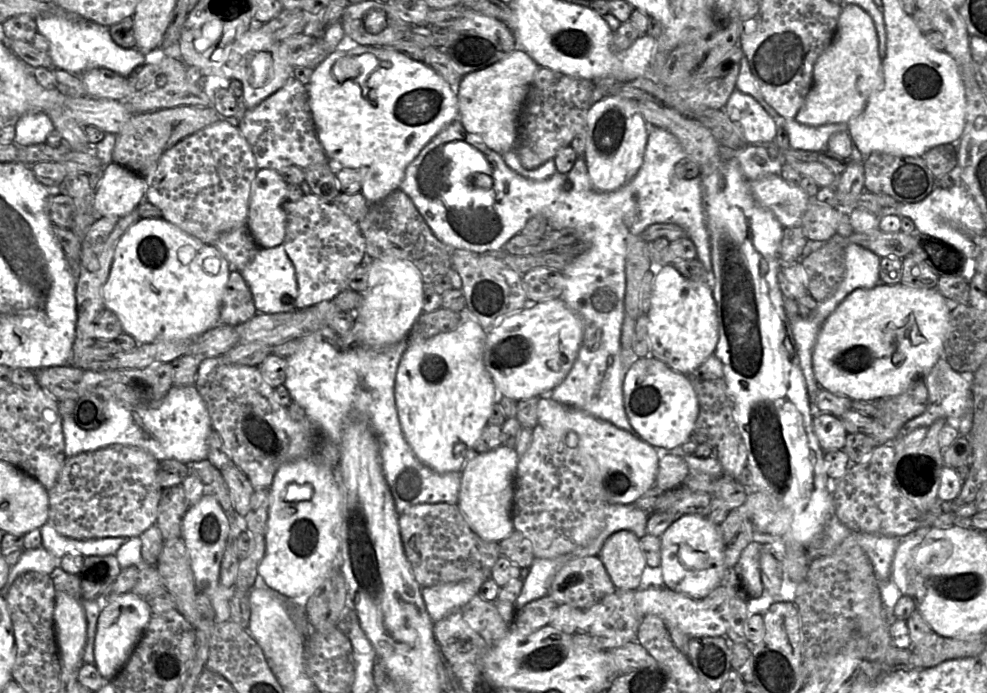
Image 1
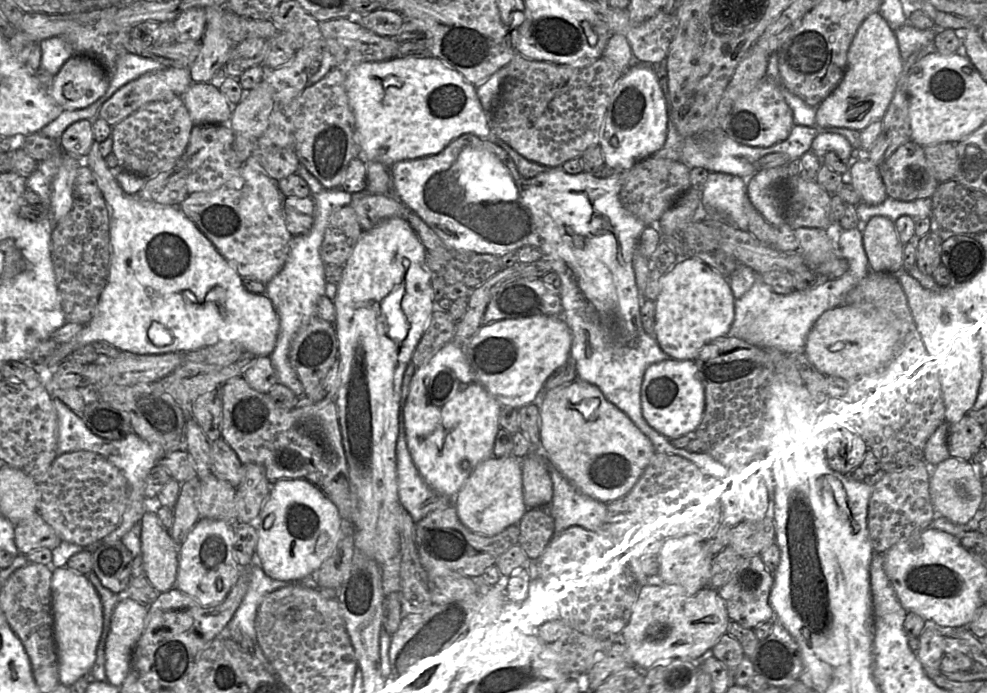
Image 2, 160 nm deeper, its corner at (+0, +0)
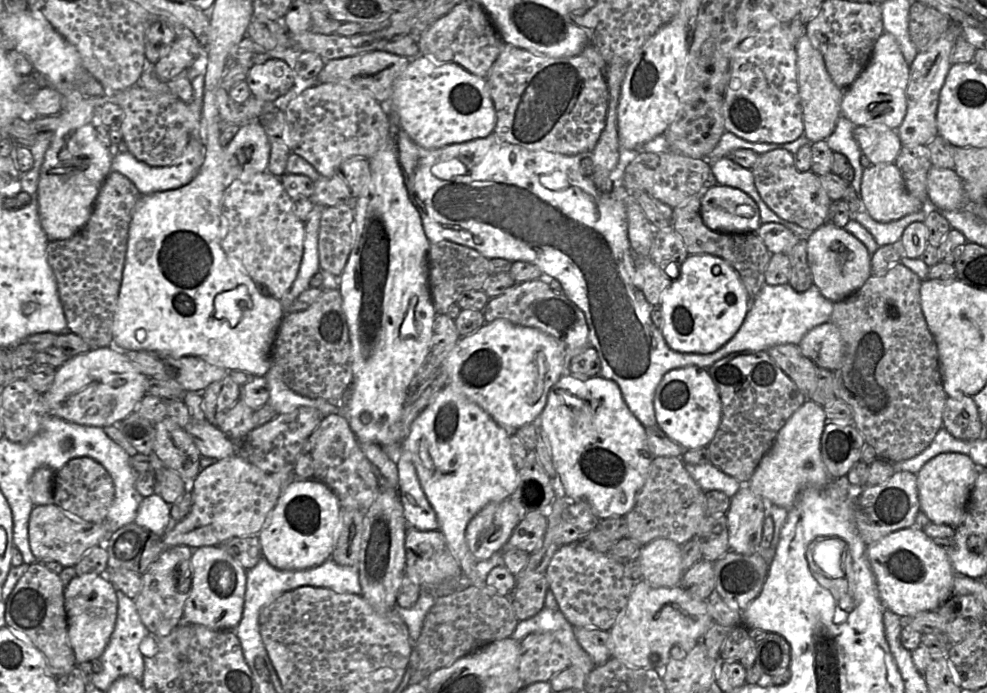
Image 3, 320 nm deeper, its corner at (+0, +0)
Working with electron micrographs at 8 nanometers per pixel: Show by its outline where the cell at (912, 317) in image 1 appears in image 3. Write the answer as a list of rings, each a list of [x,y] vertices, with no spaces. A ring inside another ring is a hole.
[[[832,322],[812,328],[798,347],[817,367],[835,371],[842,365],[844,344],[840,330]]]

